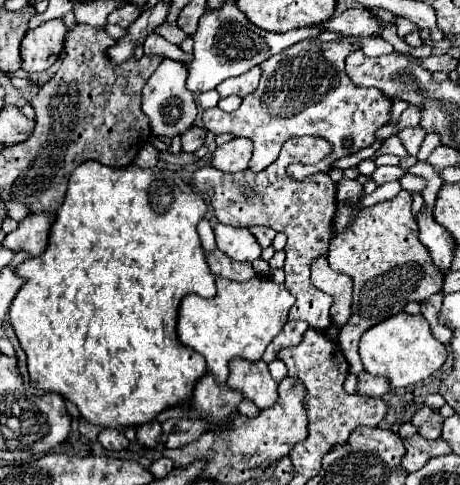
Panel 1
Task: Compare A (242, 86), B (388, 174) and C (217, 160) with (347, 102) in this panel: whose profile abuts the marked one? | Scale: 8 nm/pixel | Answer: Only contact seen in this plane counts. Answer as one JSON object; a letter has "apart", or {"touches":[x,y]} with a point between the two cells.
{"A":{"touches":[256,85]},"B":"apart","C":{"touches":[252,146]}}

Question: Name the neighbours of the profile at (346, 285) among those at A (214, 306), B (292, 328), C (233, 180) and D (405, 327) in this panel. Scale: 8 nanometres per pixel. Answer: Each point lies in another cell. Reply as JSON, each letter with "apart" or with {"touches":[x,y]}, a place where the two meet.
{"A":"apart","B":"apart","C":{"touches":[320,289]},"D":"apart"}

